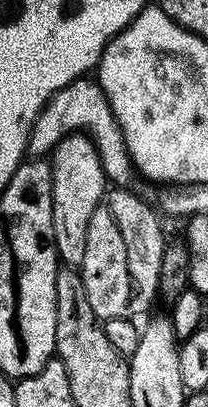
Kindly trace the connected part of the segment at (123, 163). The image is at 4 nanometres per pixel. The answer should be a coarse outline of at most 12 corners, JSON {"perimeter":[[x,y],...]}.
{"perimeter":[[77,77],[34,120],[29,156],[60,139],[93,139],[107,182],[136,170],[97,80]]}

